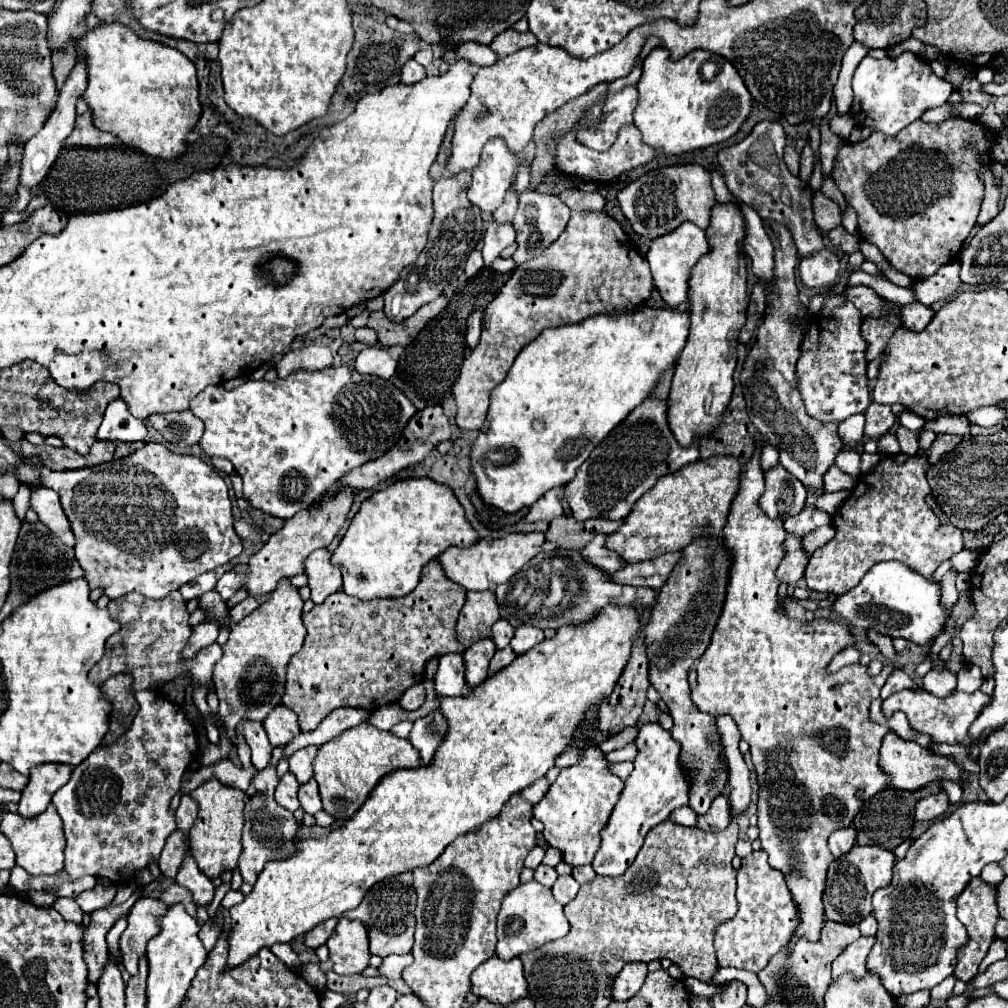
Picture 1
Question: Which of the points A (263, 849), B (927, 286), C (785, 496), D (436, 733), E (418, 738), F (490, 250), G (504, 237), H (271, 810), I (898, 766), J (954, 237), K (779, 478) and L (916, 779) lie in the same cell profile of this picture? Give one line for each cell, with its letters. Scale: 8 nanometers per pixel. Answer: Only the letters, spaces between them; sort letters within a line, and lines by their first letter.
A H
B
C K
D E
F G
I L
J

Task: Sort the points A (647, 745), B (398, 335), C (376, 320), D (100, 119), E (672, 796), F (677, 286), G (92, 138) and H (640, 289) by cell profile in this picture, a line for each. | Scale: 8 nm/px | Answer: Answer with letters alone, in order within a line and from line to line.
A E
B C
D
F
G
H

